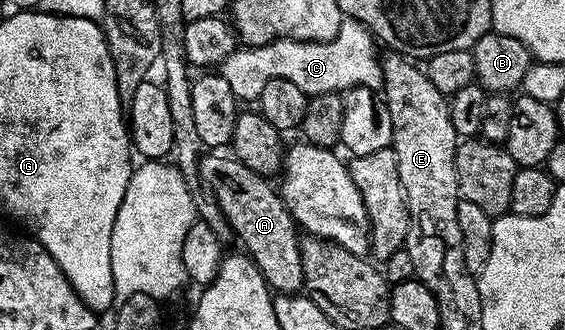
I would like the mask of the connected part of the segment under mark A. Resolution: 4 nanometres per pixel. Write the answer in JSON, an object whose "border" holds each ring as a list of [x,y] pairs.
{"border":[[[220,155],[201,156],[201,179],[213,189],[221,211],[228,219],[231,232],[236,237],[240,236],[240,241],[244,244],[241,245],[243,252],[247,253],[252,262],[260,268],[269,289],[277,294],[300,293],[304,289],[300,254],[302,237],[273,182],[260,173],[250,171],[250,167],[246,167],[231,155],[216,156]]]}

